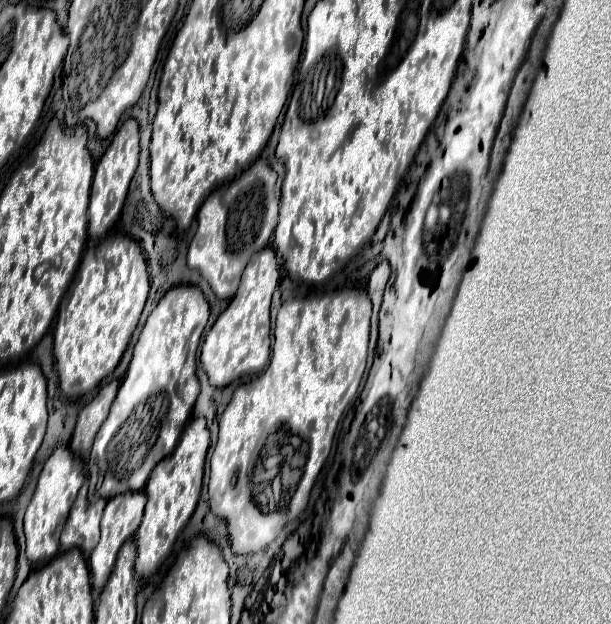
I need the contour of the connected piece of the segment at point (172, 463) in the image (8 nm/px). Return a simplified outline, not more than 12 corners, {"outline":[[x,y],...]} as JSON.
{"outline":[[193,419],[147,481],[135,575],[153,575],[191,519],[209,449]]}

